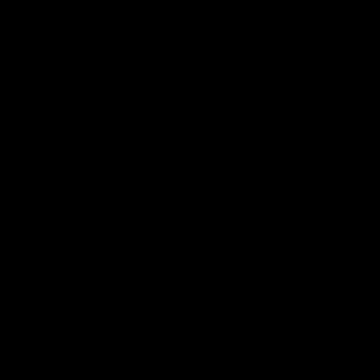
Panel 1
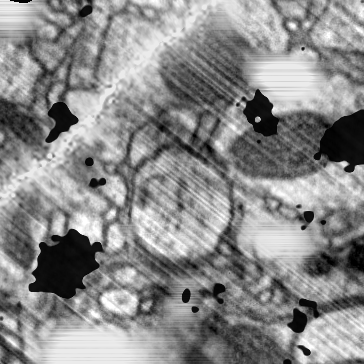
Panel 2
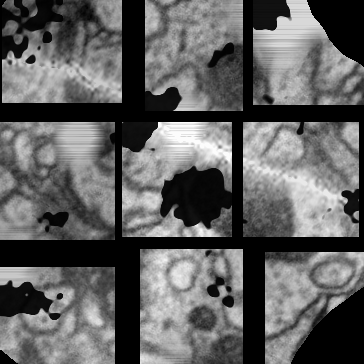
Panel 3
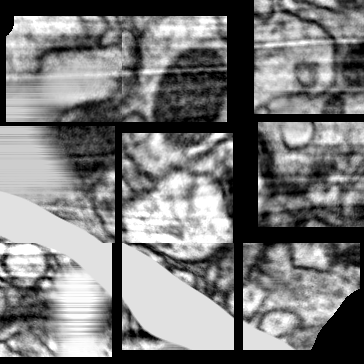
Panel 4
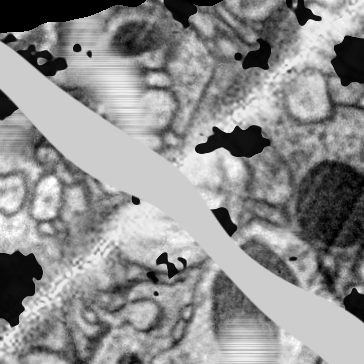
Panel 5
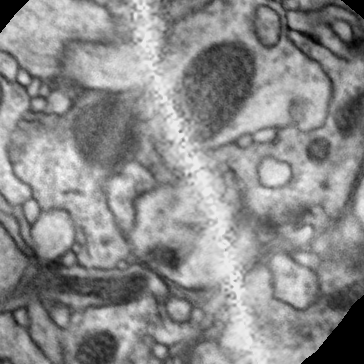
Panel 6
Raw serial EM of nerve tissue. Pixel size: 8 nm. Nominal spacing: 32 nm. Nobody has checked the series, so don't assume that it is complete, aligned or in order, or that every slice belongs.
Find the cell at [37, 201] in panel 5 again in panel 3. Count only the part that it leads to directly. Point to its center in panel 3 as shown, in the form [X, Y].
[23, 214]

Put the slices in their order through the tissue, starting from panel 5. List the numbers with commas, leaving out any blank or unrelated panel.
5, 2, 4, 6, 3

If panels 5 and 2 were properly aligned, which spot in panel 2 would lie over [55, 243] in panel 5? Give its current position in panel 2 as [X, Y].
[162, 299]

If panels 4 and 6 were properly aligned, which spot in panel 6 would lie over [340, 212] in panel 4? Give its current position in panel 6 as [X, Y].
[309, 251]

